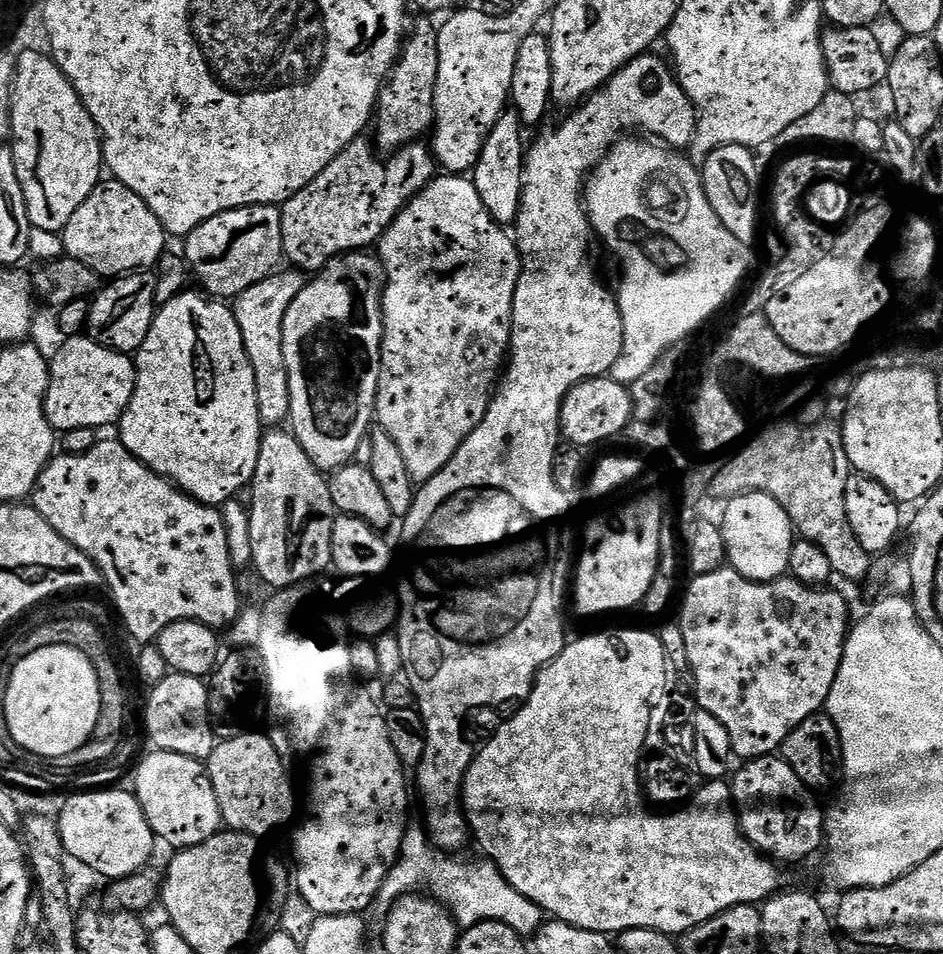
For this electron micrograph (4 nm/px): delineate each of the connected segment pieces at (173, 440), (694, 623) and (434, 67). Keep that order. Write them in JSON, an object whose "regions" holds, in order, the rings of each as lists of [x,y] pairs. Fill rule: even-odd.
{"regions":[[[[185,290],[170,302],[159,305],[154,322],[150,326],[150,334],[146,334],[146,342],[142,342],[139,352],[135,353],[136,389],[126,406],[123,416],[118,421],[118,439],[148,468],[153,468],[159,476],[167,476],[176,487],[187,492],[189,496],[201,500],[204,504],[221,506],[230,499],[239,497],[240,491],[247,489],[258,465],[259,446],[262,437],[262,425],[258,414],[258,394],[254,394],[254,366],[250,366],[250,358],[246,354],[246,346],[242,342],[242,334],[238,330],[235,311],[228,308],[223,299],[213,298],[203,291]]],[[[731,566],[714,570],[714,574],[692,576],[689,581],[688,589],[685,592],[683,589],[682,592],[684,605],[680,608],[678,627],[680,633],[691,644],[691,647],[687,649],[686,657],[688,656],[688,664],[692,667],[692,676],[696,679],[696,700],[700,703],[699,707],[713,715],[719,721],[721,727],[729,732],[733,753],[741,761],[747,762],[756,760],[760,756],[770,756],[779,753],[780,747],[786,742],[786,738],[790,733],[799,724],[806,722],[806,718],[817,715],[828,703],[828,695],[838,678],[838,670],[842,666],[844,647],[848,641],[850,631],[847,598],[842,593],[835,592],[832,586],[804,584],[791,574],[781,576],[779,580],[772,580],[769,584],[760,584],[757,580],[748,580],[742,574],[738,574],[738,570],[734,570]]],[[[422,18],[422,19],[426,20],[420,20],[417,22],[416,25],[414,25],[415,23],[413,23],[411,25],[410,31],[407,33],[407,35],[405,35],[404,43],[400,49],[400,57],[397,58],[395,64],[393,64],[392,70],[388,74],[388,79],[385,80],[384,82],[384,87],[380,89],[380,98],[379,100],[376,101],[376,110],[374,113],[374,128],[376,124],[376,136],[374,135],[374,140],[375,143],[379,145],[381,149],[383,149],[382,147],[384,147],[386,150],[385,153],[388,154],[397,152],[398,149],[403,148],[405,144],[410,144],[419,141],[421,137],[423,137],[420,135],[422,135],[423,132],[425,135],[425,133],[427,133],[429,129],[431,129],[432,125],[435,124],[436,122],[436,107],[434,106],[434,90],[438,86],[438,28],[435,23],[432,25],[431,22],[428,21],[431,19],[428,18]]]]}

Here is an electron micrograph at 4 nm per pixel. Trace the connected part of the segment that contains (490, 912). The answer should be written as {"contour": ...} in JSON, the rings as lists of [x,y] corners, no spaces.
{"contour":[[[409,827],[400,847],[400,857],[388,871],[386,882],[374,901],[375,911],[388,914],[399,905],[401,898],[423,890],[432,899],[440,901],[455,917],[457,925],[467,930],[484,920],[497,920],[510,926],[525,938],[531,937],[545,923],[546,913],[530,898],[518,894],[514,886],[500,873],[500,869],[487,858],[459,860],[459,855],[441,850],[430,839],[423,827]]]}

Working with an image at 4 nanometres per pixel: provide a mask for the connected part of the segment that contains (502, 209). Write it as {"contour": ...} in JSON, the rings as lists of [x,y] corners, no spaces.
{"contour":[[[514,108],[505,109],[487,136],[486,145],[472,171],[472,181],[483,204],[496,221],[505,226],[515,223],[524,189],[524,158],[526,142],[522,140],[524,125]]]}

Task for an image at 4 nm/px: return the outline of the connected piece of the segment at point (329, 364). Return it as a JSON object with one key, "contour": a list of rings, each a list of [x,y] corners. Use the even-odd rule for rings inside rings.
{"contour":[[[353,250],[313,275],[316,277],[311,277],[298,298],[290,302],[282,326],[282,354],[286,354],[286,374],[290,374],[290,432],[321,470],[338,469],[349,463],[359,448],[361,451],[376,414],[380,352],[384,348],[382,265],[375,255],[364,255],[368,254]]]}

